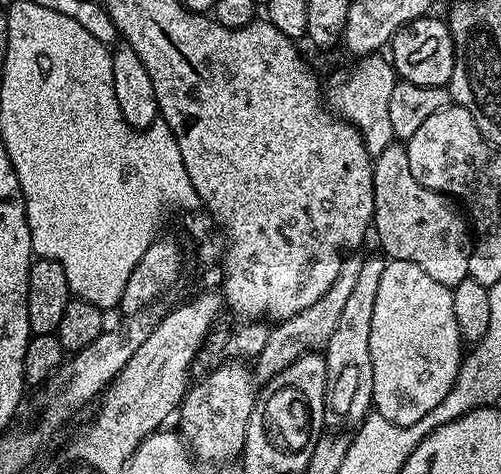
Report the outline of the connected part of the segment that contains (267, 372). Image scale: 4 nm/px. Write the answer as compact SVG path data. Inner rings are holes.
M359 254L349 255L344 259L341 268L338 269L337 280L330 285L318 301L310 305L309 309L302 310L292 318L281 320L272 327L269 340L266 341L266 348L262 349L262 353L252 365L253 378L257 382L268 382L298 357L319 352L327 346L330 337L334 335L335 326L338 325L339 314L342 313L343 306L346 305L347 298L350 297L351 290L354 289L362 263L363 258Z

